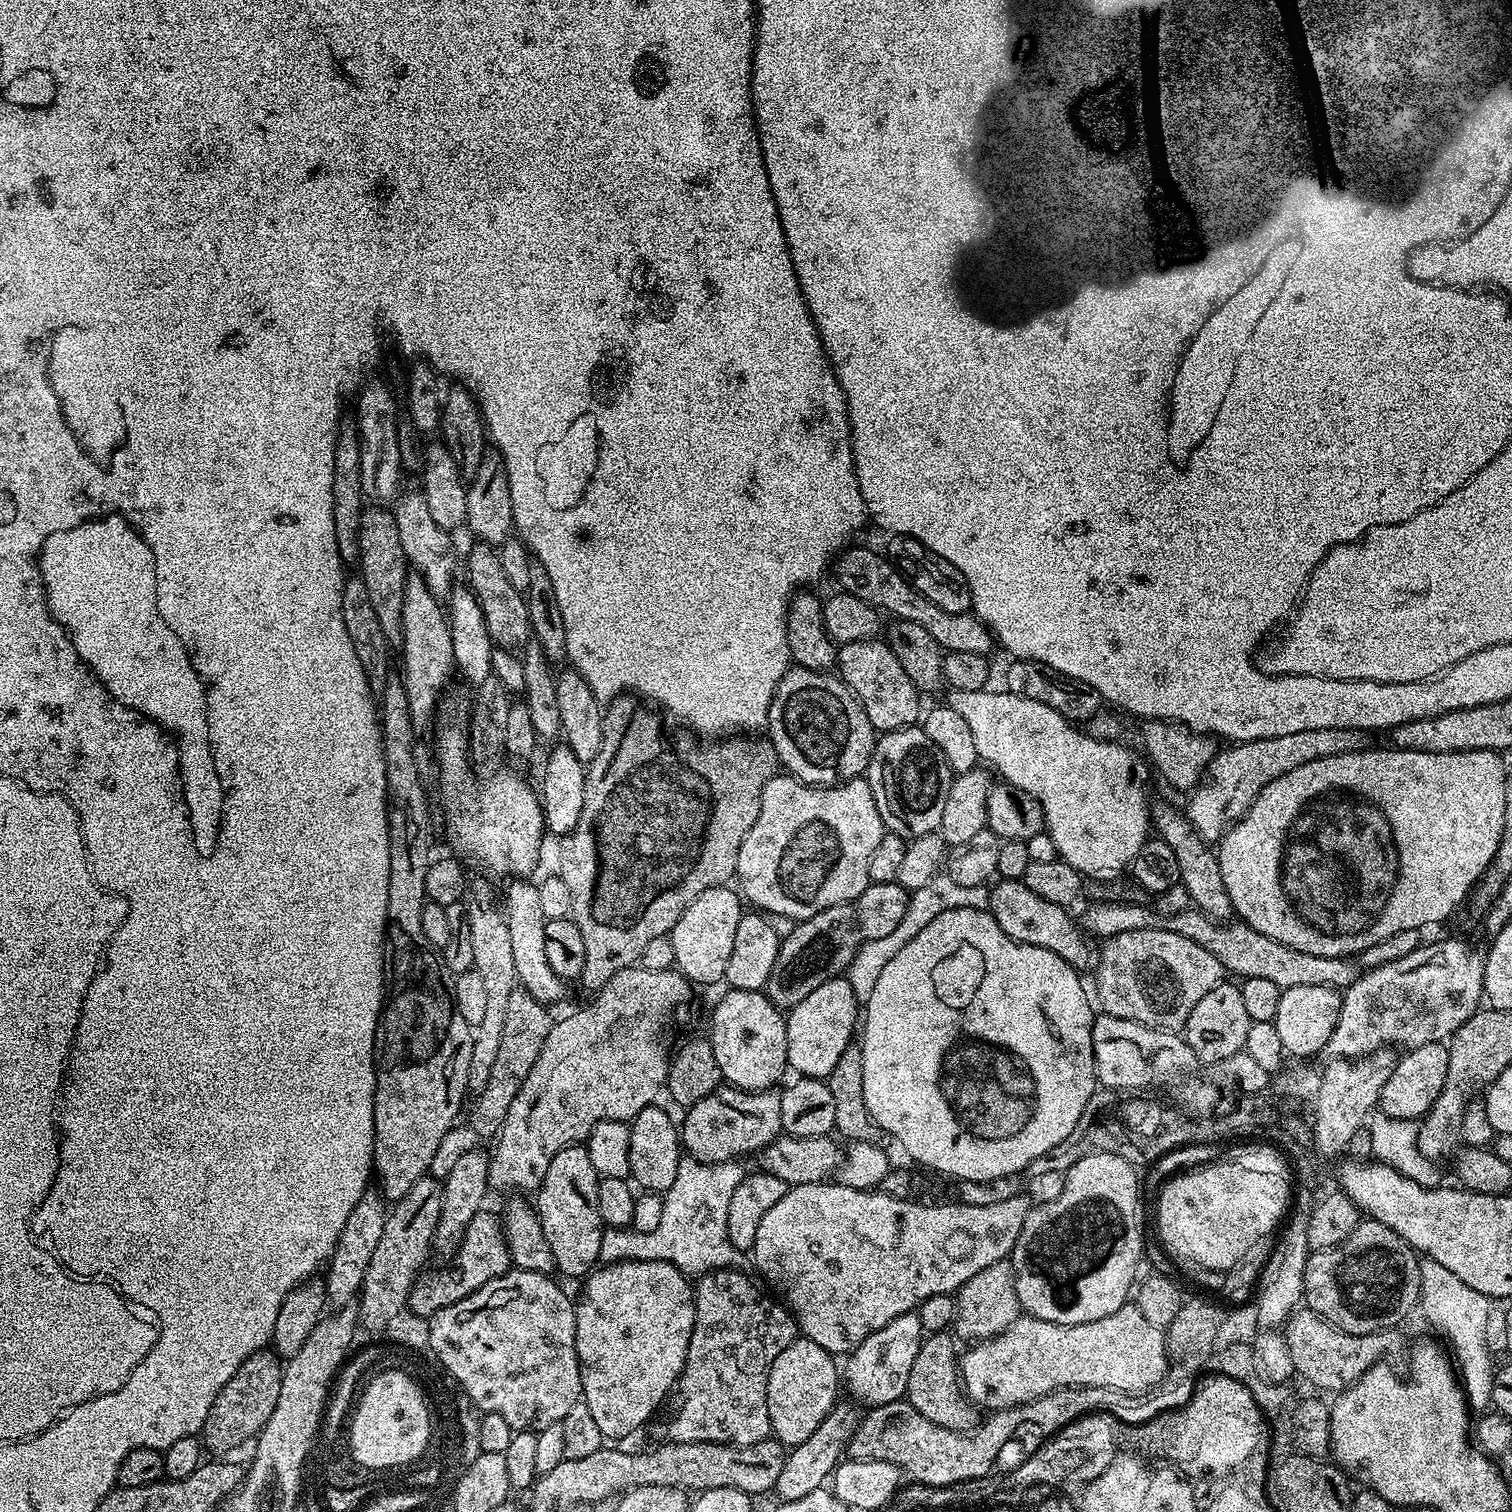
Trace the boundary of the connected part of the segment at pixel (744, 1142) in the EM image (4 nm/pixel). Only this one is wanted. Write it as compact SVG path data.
M721 1086L702 1102L683 1113L682 1144L703 1164L724 1164L727 1160L744 1158L747 1152L759 1153L773 1144L782 1132L782 1102L780 1092L765 1090L747 1092L741 1088Z

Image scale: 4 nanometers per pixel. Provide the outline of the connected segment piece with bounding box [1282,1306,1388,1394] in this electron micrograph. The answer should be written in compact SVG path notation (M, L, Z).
M1306 1306L1296 1308L1283 1325L1282 1333L1290 1350L1295 1375L1299 1379L1311 1380L1324 1394L1343 1392L1354 1382L1358 1382L1358 1378L1362 1378L1366 1370L1381 1363L1388 1352L1388 1340L1384 1332L1346 1334Z

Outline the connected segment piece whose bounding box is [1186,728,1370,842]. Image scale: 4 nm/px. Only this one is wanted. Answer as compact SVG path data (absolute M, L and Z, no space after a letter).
M1327 728L1326 730L1302 730L1299 734L1282 734L1278 738L1246 740L1221 747L1208 764L1204 779L1191 789L1186 815L1193 830L1205 842L1218 842L1236 821L1248 813L1248 808L1258 794L1274 778L1290 774L1306 762L1318 762L1318 758L1330 758L1338 754L1362 752L1369 747L1369 733L1361 728Z

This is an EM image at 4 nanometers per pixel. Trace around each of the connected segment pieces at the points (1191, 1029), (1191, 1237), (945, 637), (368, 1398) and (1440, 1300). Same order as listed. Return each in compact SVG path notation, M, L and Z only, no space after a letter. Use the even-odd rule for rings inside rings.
M1222 982L1210 990L1210 994L1202 994L1198 1006L1190 1010L1190 1018L1184 1023L1182 1035L1195 1054L1197 1061L1203 1064L1223 1065L1231 1056L1245 1051L1247 1035L1252 1026L1250 1014L1246 1014L1246 1006L1242 1002L1240 984Z
M1222 1162L1184 1172L1164 1184L1160 1201L1156 1204L1156 1232L1168 1252L1180 1260L1197 1264L1200 1270L1226 1273L1246 1254L1250 1247L1259 1245L1272 1231L1275 1233L1285 1219L1290 1188L1277 1176L1247 1172L1242 1168L1227 1167Z
M851 548L841 551L834 564L836 580L840 583L837 585L843 591L862 598L862 602L872 605L881 613L889 612L889 617L918 622L918 626L922 626L922 630L926 630L926 634L930 634L930 638L934 638L934 642L938 642L945 653L962 651L982 657L989 655L988 651L994 648L994 637L975 614L971 611L950 614L934 606L934 602L921 594L887 555L880 553L879 556L868 548Z
M400 1368L379 1372L363 1385L346 1428L351 1459L363 1468L367 1464L391 1464L394 1468L400 1464L401 1458L415 1455L424 1444L426 1430L423 1401L418 1399L418 1394L413 1390L414 1385L408 1384Z
M1421 1259L1418 1312L1424 1315L1425 1322L1446 1345L1460 1386L1464 1390L1464 1399L1468 1401L1469 1409L1476 1414L1483 1413L1491 1405L1494 1394L1497 1365L1492 1364L1492 1352L1488 1349L1488 1315L1492 1312L1492 1304L1489 1297L1478 1294L1478 1290L1466 1286L1462 1278L1450 1274L1450 1270L1442 1266L1442 1262Z

